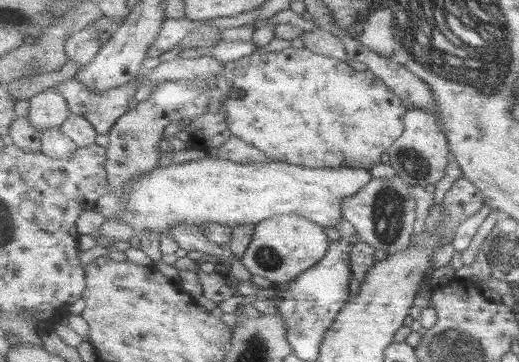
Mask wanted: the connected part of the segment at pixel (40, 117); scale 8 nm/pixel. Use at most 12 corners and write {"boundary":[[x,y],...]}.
{"boundary":[[57,86],[29,100],[30,123],[60,129],[71,111]]}

